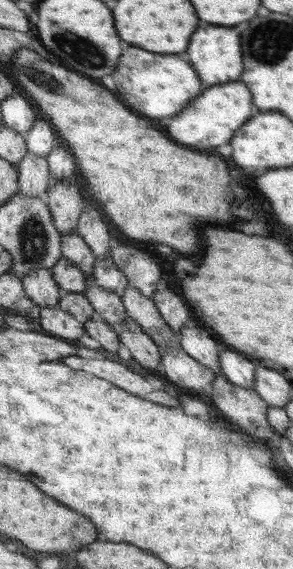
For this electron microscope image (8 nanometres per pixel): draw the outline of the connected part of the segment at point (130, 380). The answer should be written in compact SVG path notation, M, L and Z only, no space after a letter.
M75 356L60 358L63 364L75 366L75 370L83 370L89 374L95 374L97 378L105 378L107 382L114 383L115 386L126 390L129 394L134 394L139 398L159 403L161 406L179 407L180 403L176 396L169 396L164 389L155 390L141 372L133 372L127 366L119 364L119 359L108 357L105 359L87 359Z

